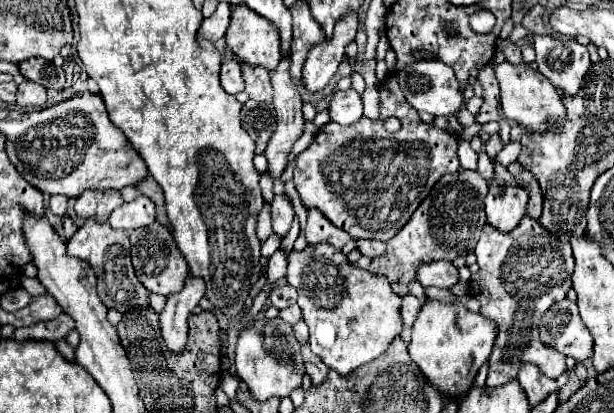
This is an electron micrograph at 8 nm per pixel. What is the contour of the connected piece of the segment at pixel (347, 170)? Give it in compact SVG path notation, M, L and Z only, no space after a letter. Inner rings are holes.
M390 75L380 83L379 93L382 113L378 121L370 121L362 117L358 123L350 127L332 127L330 121L318 131L314 143L296 157L294 185L304 209L306 211L318 209L328 221L332 221L332 225L350 233L352 239L380 239L380 241L392 239L412 217L414 209L426 199L426 195L436 185L436 181L446 173L460 171L458 153L456 153L458 137L454 137L456 133L422 123L418 111L412 109L406 103L404 95L400 93L398 78L394 75ZM388 117L398 117L402 129L396 133L384 131L380 125Z

